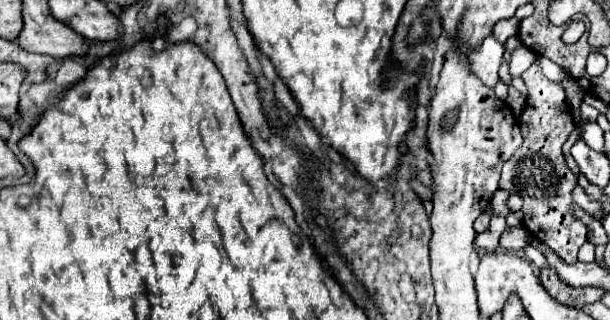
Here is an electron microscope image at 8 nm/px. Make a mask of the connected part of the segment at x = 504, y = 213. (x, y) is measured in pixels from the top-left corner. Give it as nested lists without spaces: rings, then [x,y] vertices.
[[[498,189],[494,195],[492,195],[492,201],[490,201],[490,209],[494,211],[494,215],[500,215],[500,217],[508,217],[512,211],[508,209],[508,197],[510,193],[508,191],[502,191]]]

